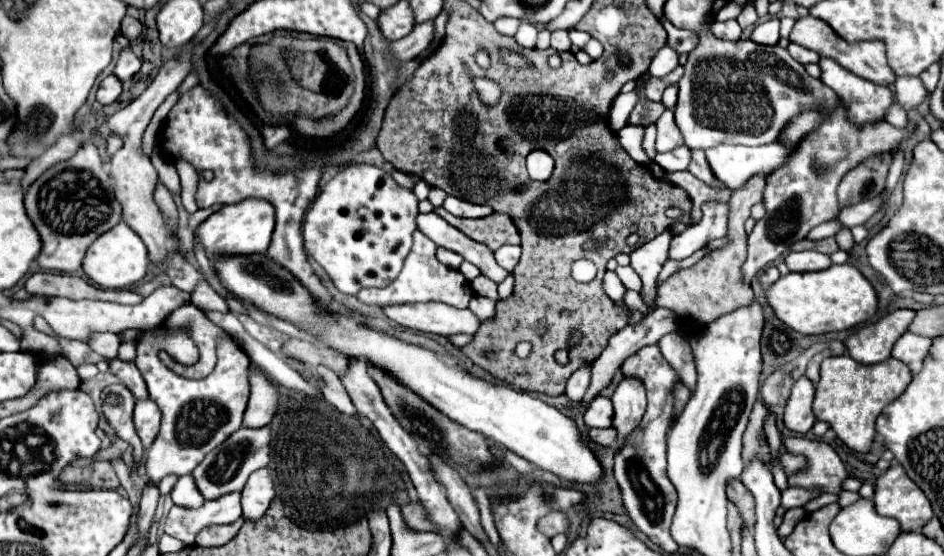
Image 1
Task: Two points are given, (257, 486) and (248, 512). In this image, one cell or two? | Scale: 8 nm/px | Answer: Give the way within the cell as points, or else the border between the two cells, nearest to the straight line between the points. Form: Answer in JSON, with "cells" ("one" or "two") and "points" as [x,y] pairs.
{"cells":"one","points":[[252,499]]}

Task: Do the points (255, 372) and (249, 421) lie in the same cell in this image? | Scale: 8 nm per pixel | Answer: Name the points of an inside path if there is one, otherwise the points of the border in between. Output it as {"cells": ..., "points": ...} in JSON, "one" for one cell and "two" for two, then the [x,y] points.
{"cells":"one","points":[[251,419]]}

